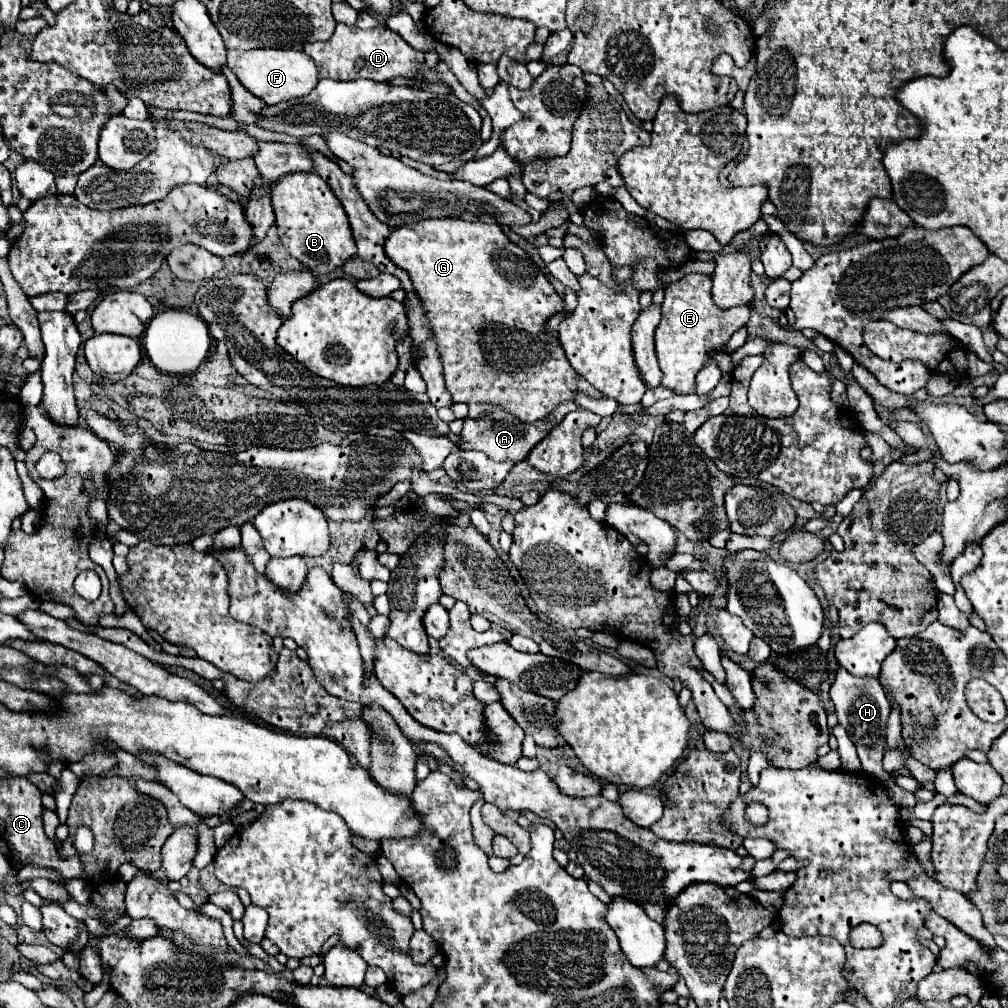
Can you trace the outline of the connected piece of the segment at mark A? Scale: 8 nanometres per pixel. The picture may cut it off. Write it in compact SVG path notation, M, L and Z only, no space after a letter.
M562 402L548 418L544 420L536 420L536 422L522 422L516 420L514 414L508 414L506 410L500 410L500 406L494 406L492 412L484 414L484 418L464 418L464 428L460 432L462 440L462 448L464 450L480 450L486 452L492 460L496 462L522 462L524 458L528 458L528 454L532 452L532 448L542 442L556 426L560 420L564 420L564 416L572 410L576 410L578 406L574 402Z

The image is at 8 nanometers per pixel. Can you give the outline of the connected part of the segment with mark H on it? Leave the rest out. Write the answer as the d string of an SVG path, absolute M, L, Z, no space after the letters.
M838 668L836 680L830 688L830 698L834 702L840 726L848 732L848 738L854 742L858 750L858 758L862 762L862 770L870 776L876 776L878 780L888 780L890 774L882 770L882 754L886 750L886 726L888 726L888 714L890 704L884 696L884 690L876 678L856 678L848 674L848 670Z

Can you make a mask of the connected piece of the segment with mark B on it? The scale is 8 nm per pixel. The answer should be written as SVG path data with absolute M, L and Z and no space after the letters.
M290 172L278 178L270 188L270 196L272 196L272 208L276 214L276 226L282 244L296 260L302 262L304 268L312 270L312 274L328 274L334 268L342 266L346 260L356 256L356 244L352 238L348 216L340 206L340 200L332 194L332 188L316 172Z

